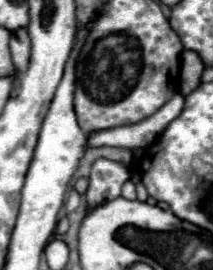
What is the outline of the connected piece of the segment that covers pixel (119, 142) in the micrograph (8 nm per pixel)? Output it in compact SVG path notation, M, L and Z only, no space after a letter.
M174 94L160 110L152 116L126 126L116 126L108 130L98 130L86 134L86 146L122 146L122 148L148 148L158 134L182 112L184 96Z

